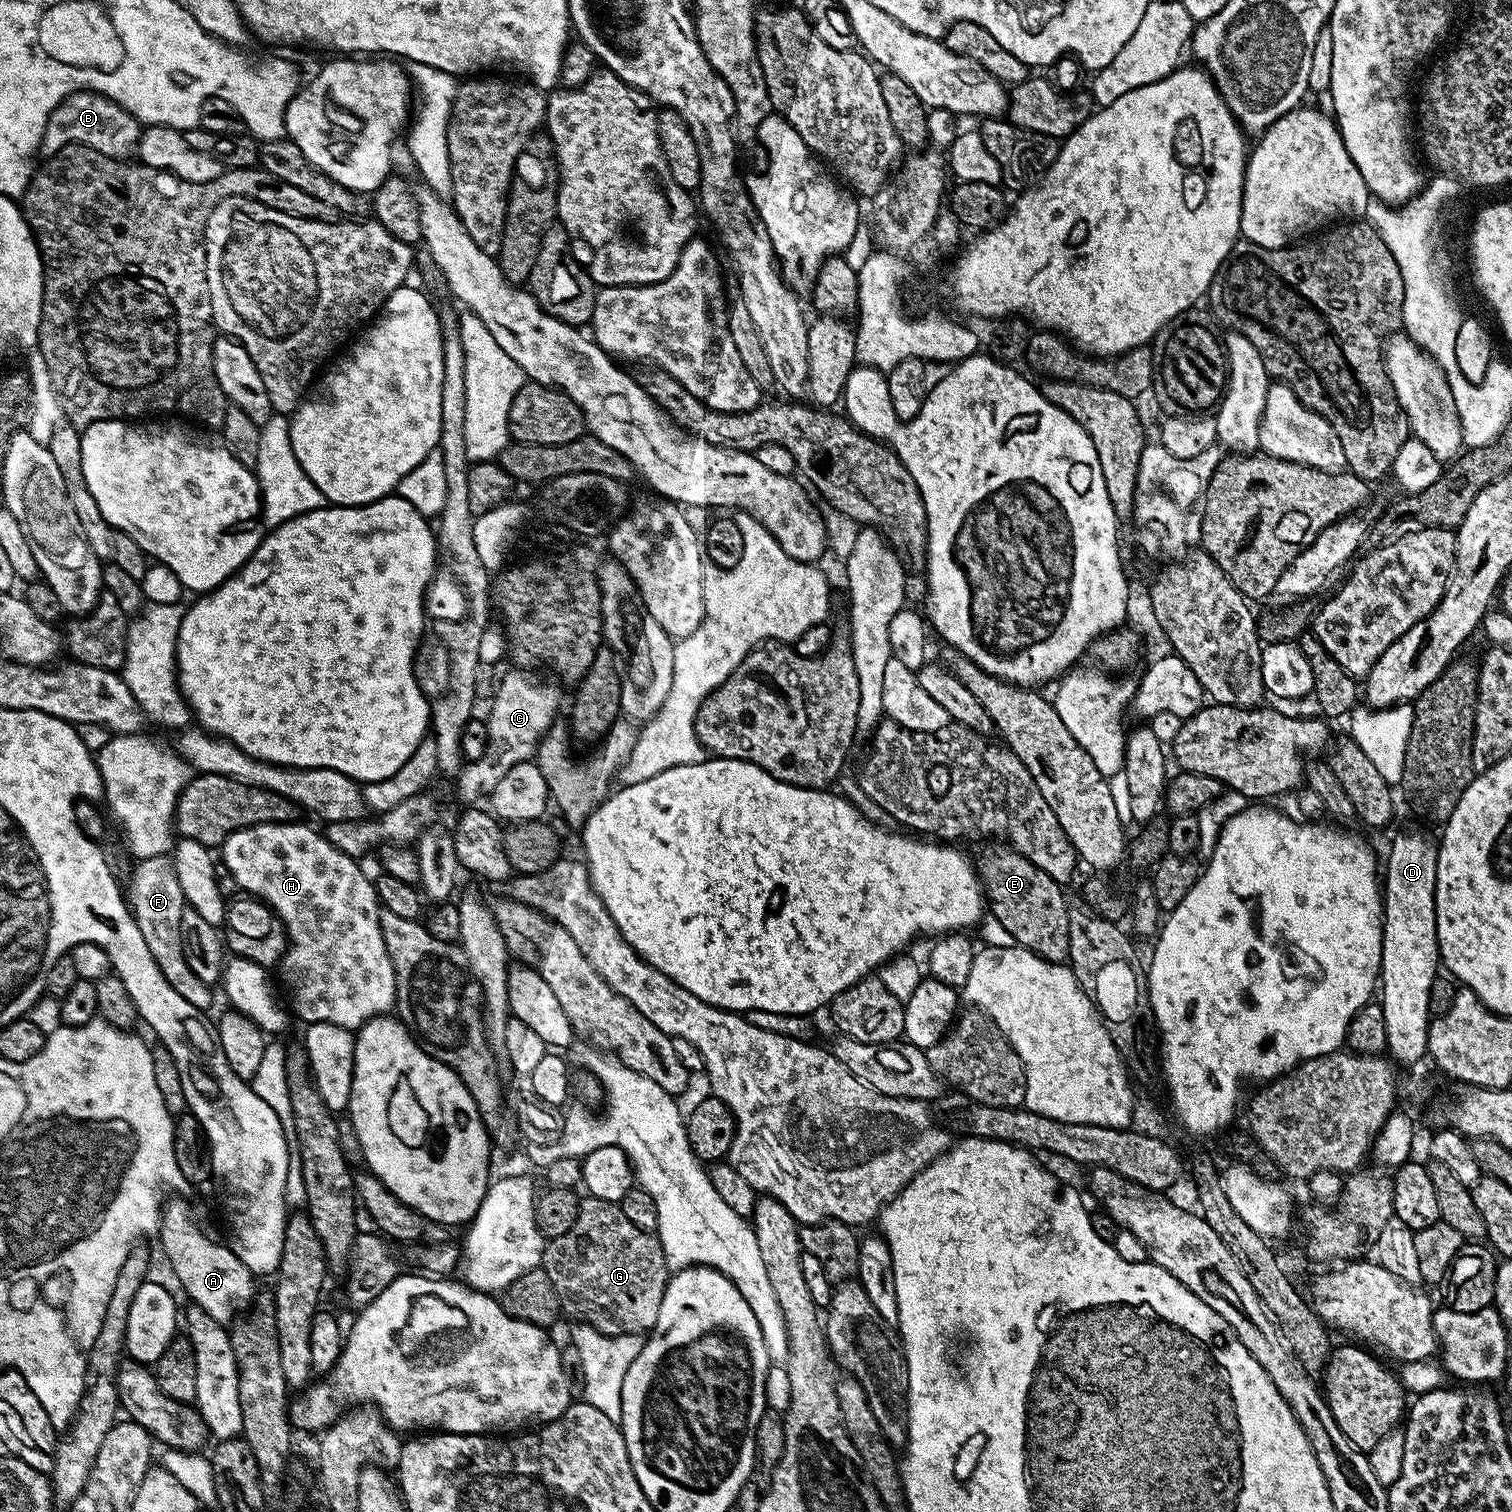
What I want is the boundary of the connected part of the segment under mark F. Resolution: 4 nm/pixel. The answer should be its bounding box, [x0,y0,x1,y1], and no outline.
[126,854,213,1010]

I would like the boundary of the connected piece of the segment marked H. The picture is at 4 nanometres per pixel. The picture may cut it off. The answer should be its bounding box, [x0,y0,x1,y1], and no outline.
[222,822,396,1030]

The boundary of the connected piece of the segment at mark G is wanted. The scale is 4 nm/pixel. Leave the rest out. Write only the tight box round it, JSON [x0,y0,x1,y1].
[542,1195,670,1336]

